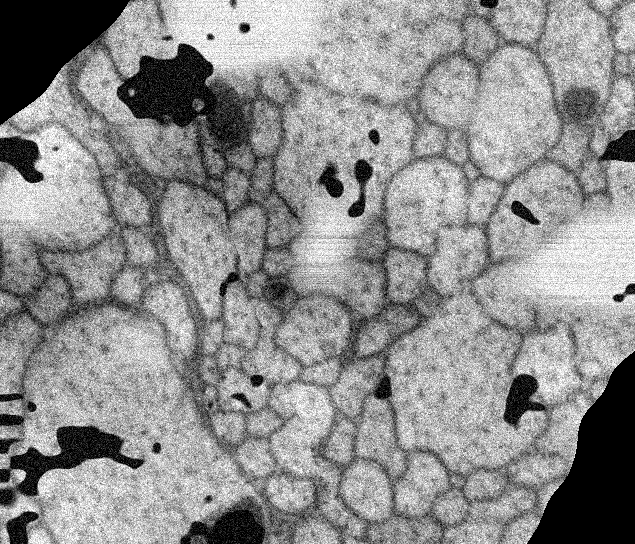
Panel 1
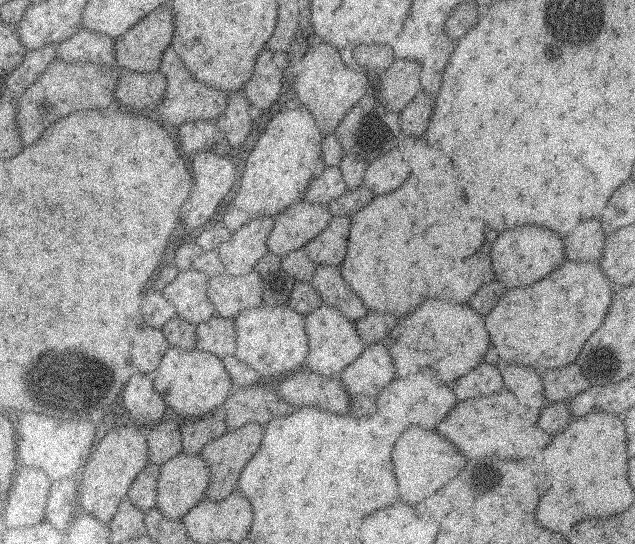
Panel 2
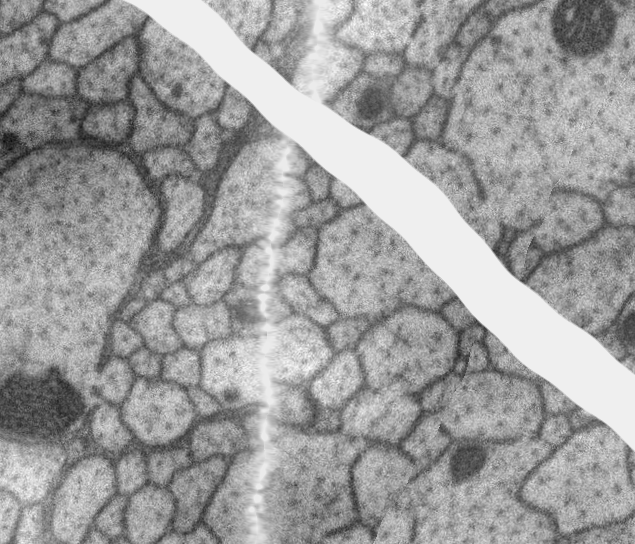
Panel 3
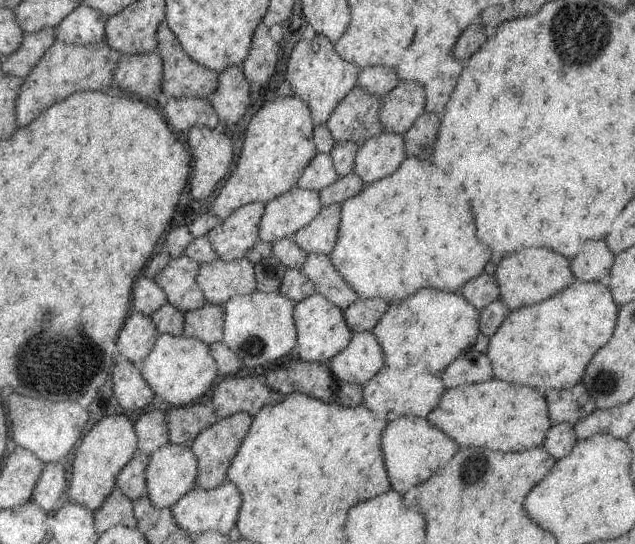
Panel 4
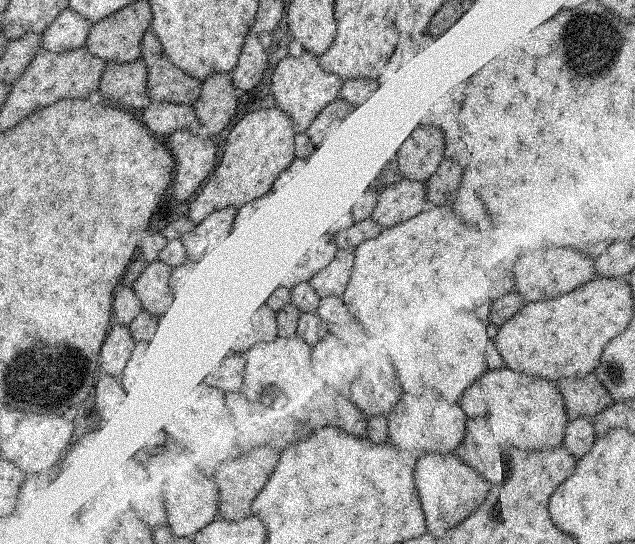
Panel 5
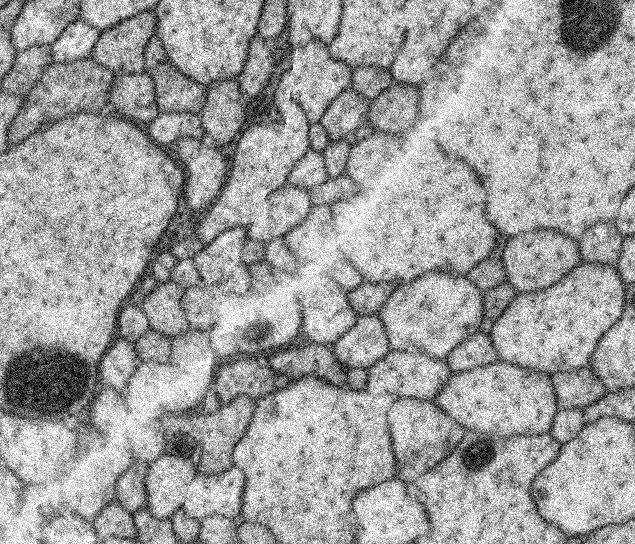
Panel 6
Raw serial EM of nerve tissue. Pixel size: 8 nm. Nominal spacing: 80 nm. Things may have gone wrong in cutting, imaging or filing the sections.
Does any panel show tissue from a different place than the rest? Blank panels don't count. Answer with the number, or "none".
none

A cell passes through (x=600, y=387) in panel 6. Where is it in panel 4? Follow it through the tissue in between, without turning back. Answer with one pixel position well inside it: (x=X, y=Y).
(x=564, y=406)

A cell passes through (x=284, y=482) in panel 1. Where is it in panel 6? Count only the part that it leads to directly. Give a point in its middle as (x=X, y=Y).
(x=112, y=417)

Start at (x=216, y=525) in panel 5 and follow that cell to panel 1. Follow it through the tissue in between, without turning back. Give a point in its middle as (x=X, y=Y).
(x=426, y=479)

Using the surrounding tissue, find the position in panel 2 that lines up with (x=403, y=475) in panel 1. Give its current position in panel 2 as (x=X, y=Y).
(x=218, y=498)

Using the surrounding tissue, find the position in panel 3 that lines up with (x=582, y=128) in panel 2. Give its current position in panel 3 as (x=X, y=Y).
(x=614, y=100)

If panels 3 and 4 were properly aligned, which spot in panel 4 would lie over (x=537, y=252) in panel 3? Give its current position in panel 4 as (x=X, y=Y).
(x=505, y=305)

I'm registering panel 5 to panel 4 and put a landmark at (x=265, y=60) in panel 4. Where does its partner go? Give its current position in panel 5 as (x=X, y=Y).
(x=250, y=72)

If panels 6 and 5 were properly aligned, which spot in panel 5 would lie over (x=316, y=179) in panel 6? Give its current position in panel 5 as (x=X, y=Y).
(x=340, y=225)

